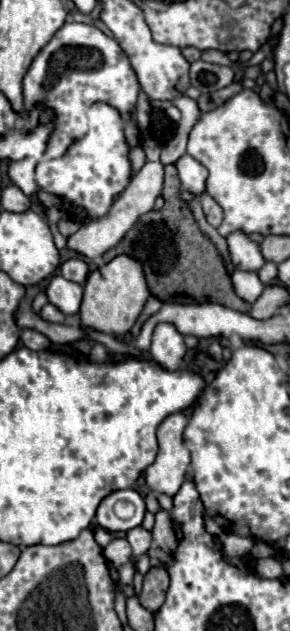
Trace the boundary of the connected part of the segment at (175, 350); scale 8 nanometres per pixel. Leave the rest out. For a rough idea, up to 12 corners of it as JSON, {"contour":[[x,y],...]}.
{"contour":[[170,322],[152,334],[150,356],[164,368],[180,368],[182,334]]}

